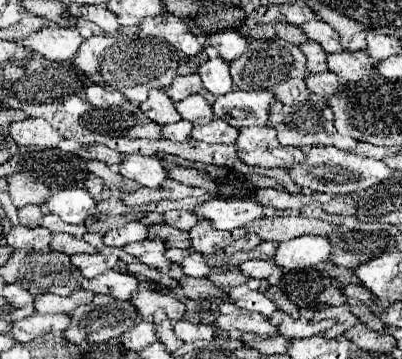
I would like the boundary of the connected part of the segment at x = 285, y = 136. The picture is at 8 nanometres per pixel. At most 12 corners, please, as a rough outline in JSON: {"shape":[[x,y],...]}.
{"shape":[[325,100],[271,106],[283,146],[335,146],[357,140],[337,134]]}

